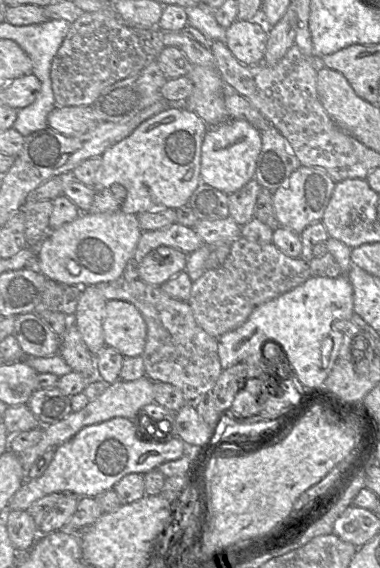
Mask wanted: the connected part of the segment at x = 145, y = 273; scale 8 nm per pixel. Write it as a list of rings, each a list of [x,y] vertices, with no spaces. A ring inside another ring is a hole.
[[[157,247],[138,264],[138,279],[150,285],[160,286],[185,270],[187,255],[172,247]]]

